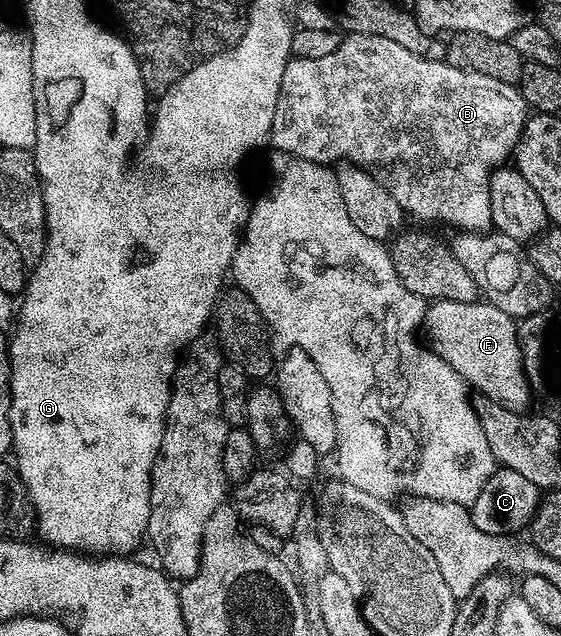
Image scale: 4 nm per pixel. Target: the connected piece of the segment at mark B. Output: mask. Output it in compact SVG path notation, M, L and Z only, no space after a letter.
M353 33L347 36L344 36L342 40L339 42L339 46L337 47L337 51L333 51L333 55L325 55L321 59L301 59L300 57L296 57L294 59L288 60L287 66L285 67L285 71L281 75L281 87L279 88L279 94L277 95L277 107L275 108L275 114L273 115L273 123L271 124L271 131L269 134L270 144L275 144L274 148L279 150L280 152L288 152L293 153L297 157L304 157L306 161L317 161L322 162L323 158L323 145L332 145L333 148L336 149L339 153L344 153L346 160L348 162L354 163L356 165L360 165L362 169L366 169L367 172L374 175L377 179L377 183L380 187L382 187L385 191L389 191L389 195L393 195L393 199L398 203L399 208L403 210L404 214L410 215L411 213L415 217L420 217L423 221L436 221L437 224L443 225L459 225L460 230L463 231L475 231L480 228L479 225L482 221L485 221L485 217L483 217L479 213L475 213L478 209L481 211L487 209L487 183L491 179L491 174L496 167L502 166L504 164L503 161L512 156L515 144L519 141L519 135L523 131L523 124L527 122L529 116L529 108L519 93L518 88L516 86L510 85L509 83L501 83L497 79L489 79L489 75L481 75L477 71L473 71L472 69L458 69L455 65L447 64L446 60L439 59L439 61L430 61L432 58L430 56L424 55L422 53L414 53L413 51L405 51L405 47L401 47L401 43L393 43L393 39L381 39L377 35L365 35L364 33Z

